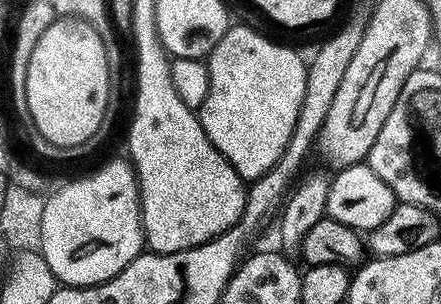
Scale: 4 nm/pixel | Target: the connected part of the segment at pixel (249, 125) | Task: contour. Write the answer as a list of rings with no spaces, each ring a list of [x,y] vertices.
[[[227,27],[220,42],[210,51],[208,57],[210,85],[206,100],[200,109],[200,119],[212,146],[224,154],[224,158],[240,174],[243,181],[249,182],[260,178],[284,154],[284,146],[288,146],[288,138],[292,138],[292,130],[296,126],[296,118],[300,114],[300,102],[304,102],[304,86],[306,85],[305,59],[301,60],[290,48],[261,36],[254,28]]]

